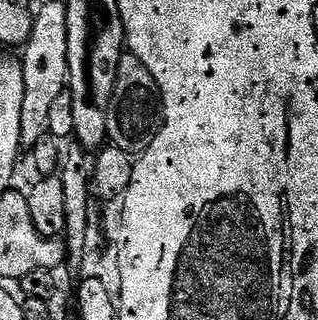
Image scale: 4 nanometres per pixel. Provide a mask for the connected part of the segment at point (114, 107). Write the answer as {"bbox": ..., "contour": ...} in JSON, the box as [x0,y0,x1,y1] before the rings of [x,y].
{"bbox":[107,52,165,156],"contour":[[[132,52],[121,55],[119,60],[119,72],[115,80],[115,92],[111,96],[111,108],[107,116],[108,141],[114,146],[123,148],[131,156],[139,156],[159,136],[161,126],[165,122],[165,101],[161,99],[161,89],[147,72],[147,64],[139,60]]]}

